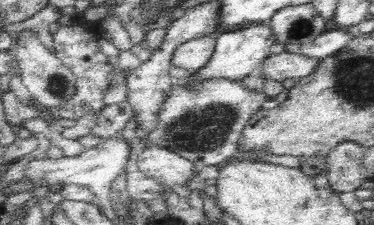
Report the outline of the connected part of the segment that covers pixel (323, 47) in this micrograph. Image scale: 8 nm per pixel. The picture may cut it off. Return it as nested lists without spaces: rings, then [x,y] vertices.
[[[347,28],[333,29],[319,34],[315,38],[315,42],[311,42],[307,46],[299,46],[299,49],[287,46],[285,51],[295,51],[311,58],[325,60],[329,56],[335,56],[341,48],[345,48],[355,37]]]

